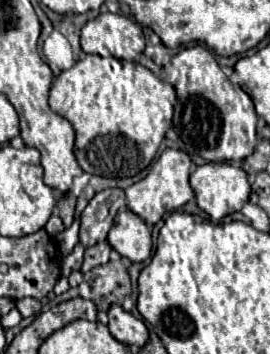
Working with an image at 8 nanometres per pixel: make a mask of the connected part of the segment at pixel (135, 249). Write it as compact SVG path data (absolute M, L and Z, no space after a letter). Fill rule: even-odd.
M121 208L115 216L115 224L109 230L107 242L115 252L131 262L143 262L151 254L151 234L145 222L127 208Z

